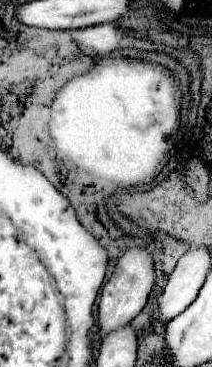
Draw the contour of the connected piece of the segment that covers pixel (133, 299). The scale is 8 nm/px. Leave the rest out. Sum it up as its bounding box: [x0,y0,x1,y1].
[96,248,154,338]

